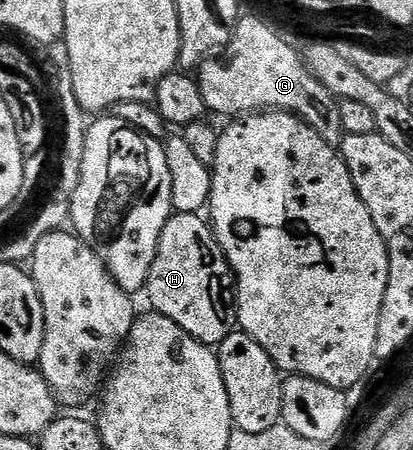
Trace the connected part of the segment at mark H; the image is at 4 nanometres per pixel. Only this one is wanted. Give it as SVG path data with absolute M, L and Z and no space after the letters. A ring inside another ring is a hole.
M178 214L167 220L163 232L159 236L159 244L155 252L155 260L151 264L147 295L154 311L179 324L183 332L187 332L196 342L204 346L216 348L220 346L228 334L234 333L237 326L235 310L235 279L221 245L213 234L212 225L201 214Z

